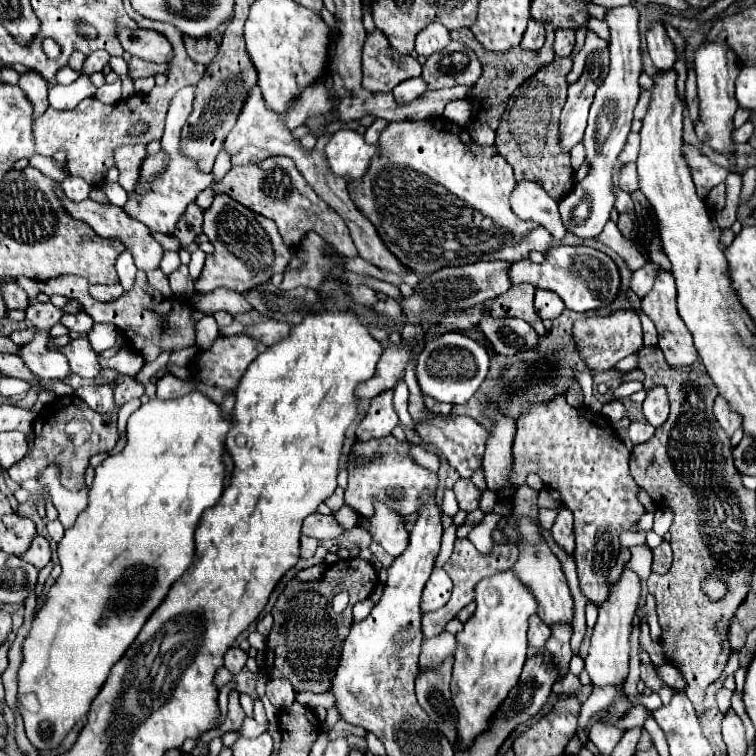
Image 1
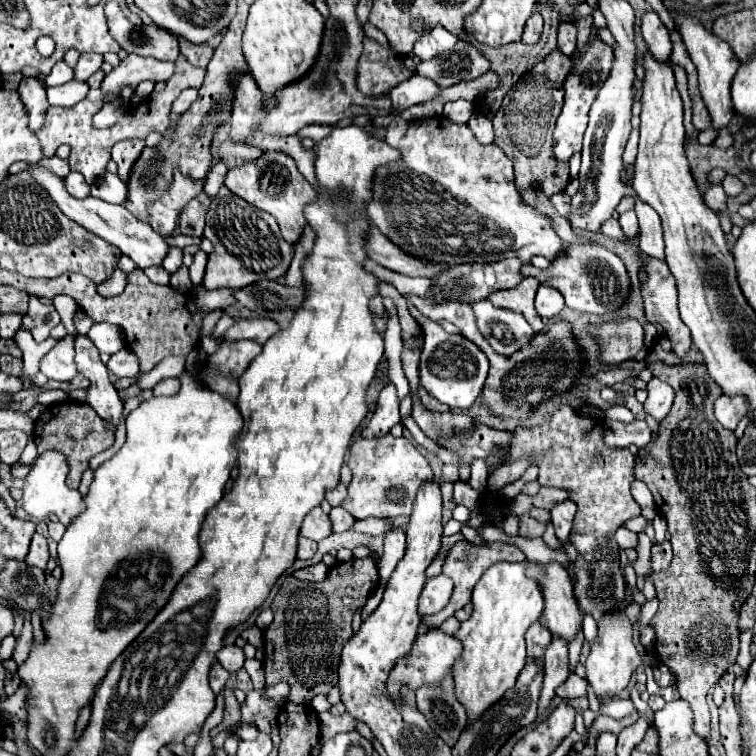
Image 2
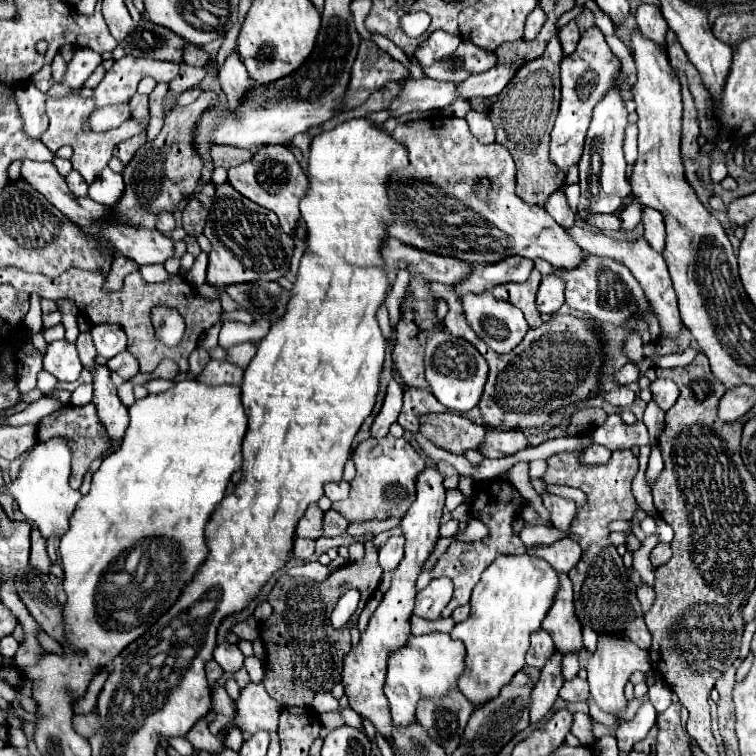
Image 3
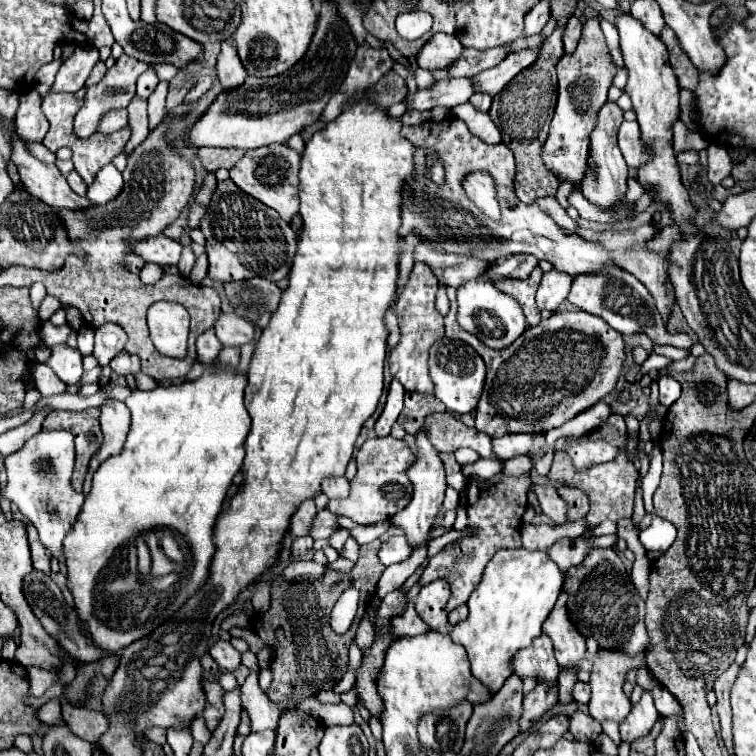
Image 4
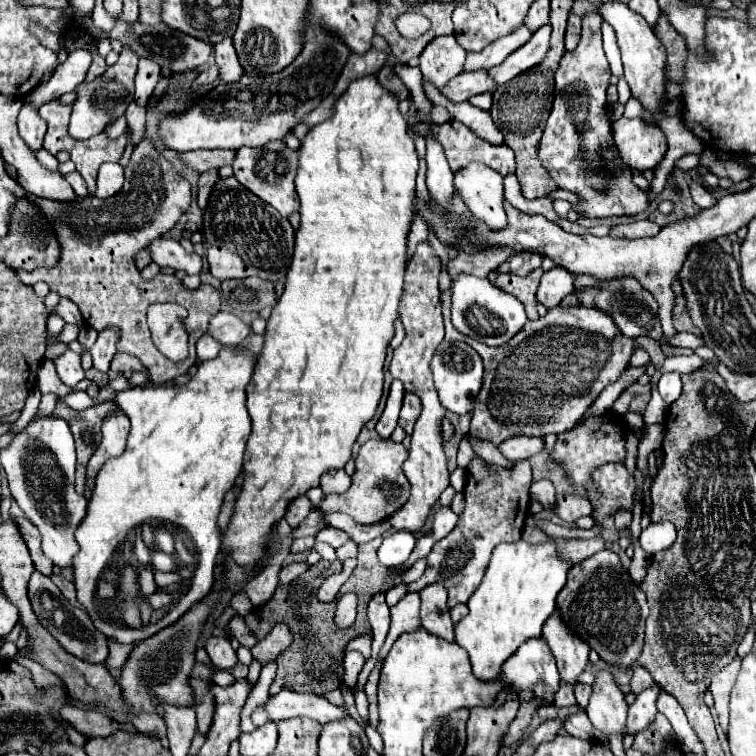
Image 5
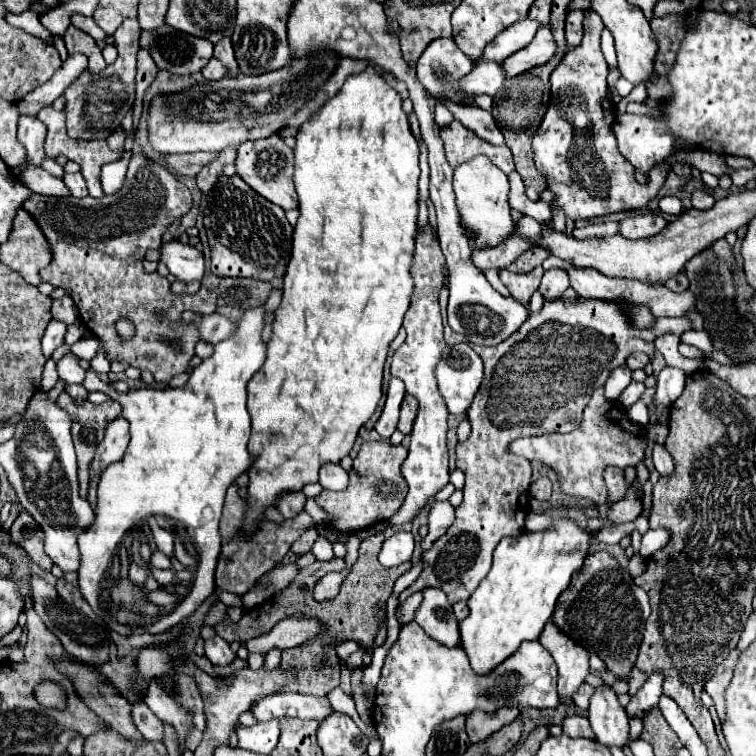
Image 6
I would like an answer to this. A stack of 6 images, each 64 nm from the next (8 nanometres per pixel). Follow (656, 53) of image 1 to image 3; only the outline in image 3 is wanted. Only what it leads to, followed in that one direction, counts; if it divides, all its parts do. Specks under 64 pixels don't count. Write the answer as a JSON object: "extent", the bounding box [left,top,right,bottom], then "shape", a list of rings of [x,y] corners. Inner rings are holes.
{"extent":[636,4,668,48],"shape":[[[650,4],[638,6],[638,10],[636,10],[636,22],[638,22],[638,28],[640,28],[642,36],[646,36],[648,40],[652,40],[660,48],[666,48],[668,24],[666,24],[662,12],[656,6],[650,6]]]}

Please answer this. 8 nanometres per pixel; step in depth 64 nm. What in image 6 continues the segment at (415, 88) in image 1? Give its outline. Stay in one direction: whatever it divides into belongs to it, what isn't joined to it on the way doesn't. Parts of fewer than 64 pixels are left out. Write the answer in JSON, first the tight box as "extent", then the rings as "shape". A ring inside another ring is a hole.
{"extent":[460,62,506,96],"shape":[[[478,62],[472,72],[468,76],[464,76],[464,80],[460,80],[460,92],[462,94],[488,94],[494,96],[500,88],[500,84],[504,84],[506,76],[500,64],[492,64],[492,62]]]}

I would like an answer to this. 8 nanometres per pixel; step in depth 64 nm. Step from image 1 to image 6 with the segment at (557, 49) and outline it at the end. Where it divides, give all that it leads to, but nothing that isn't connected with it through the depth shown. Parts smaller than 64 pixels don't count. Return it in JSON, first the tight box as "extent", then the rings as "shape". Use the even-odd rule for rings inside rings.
{"extent":[566,10,584,50],"shape":[[[582,10],[568,12],[568,18],[566,18],[566,46],[568,46],[568,50],[576,48],[582,40],[582,20],[584,20]]]}

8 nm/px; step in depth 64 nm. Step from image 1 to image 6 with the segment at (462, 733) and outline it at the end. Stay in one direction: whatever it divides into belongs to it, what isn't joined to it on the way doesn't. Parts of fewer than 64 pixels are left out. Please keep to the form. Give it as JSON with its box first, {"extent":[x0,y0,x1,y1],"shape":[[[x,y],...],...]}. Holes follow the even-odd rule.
{"extent":[460,518,592,674],"shape":[[[564,518],[554,522],[552,530],[546,532],[524,532],[516,538],[504,538],[494,550],[494,562],[486,578],[468,598],[470,614],[460,622],[460,646],[466,650],[470,664],[476,674],[490,674],[496,664],[502,664],[512,656],[524,640],[538,640],[544,624],[550,620],[560,592],[570,584],[570,578],[576,570],[582,568],[582,562],[588,554],[592,534],[584,528],[578,528],[572,520]]]}

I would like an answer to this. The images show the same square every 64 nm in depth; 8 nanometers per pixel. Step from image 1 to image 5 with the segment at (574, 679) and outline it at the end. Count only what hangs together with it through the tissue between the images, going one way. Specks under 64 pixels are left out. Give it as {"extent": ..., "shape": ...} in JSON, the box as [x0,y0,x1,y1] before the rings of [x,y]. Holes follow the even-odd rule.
{"extent":[574,684,592,710],"shape":[[[576,684],[576,688],[574,688],[574,694],[576,694],[576,700],[578,700],[578,706],[580,706],[582,710],[588,706],[590,692],[592,692],[592,688],[590,688],[588,684]]]}

